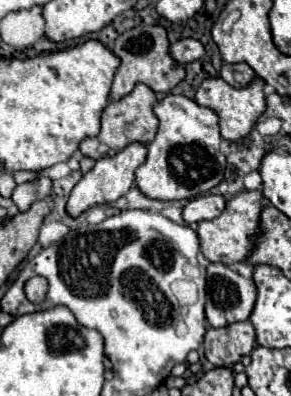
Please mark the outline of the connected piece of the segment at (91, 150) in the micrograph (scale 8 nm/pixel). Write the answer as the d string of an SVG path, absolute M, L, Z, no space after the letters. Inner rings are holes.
M137 84L133 88L133 92L123 96L121 100L111 100L105 106L105 110L101 112L101 132L95 138L85 138L81 142L81 146L79 146L81 154L87 158L93 158L93 160L101 160L105 156L115 156L127 144L133 144L133 142L149 144L153 140L153 136L157 134L157 124L159 124L159 120L153 114L155 102L157 102L155 92L145 84Z

